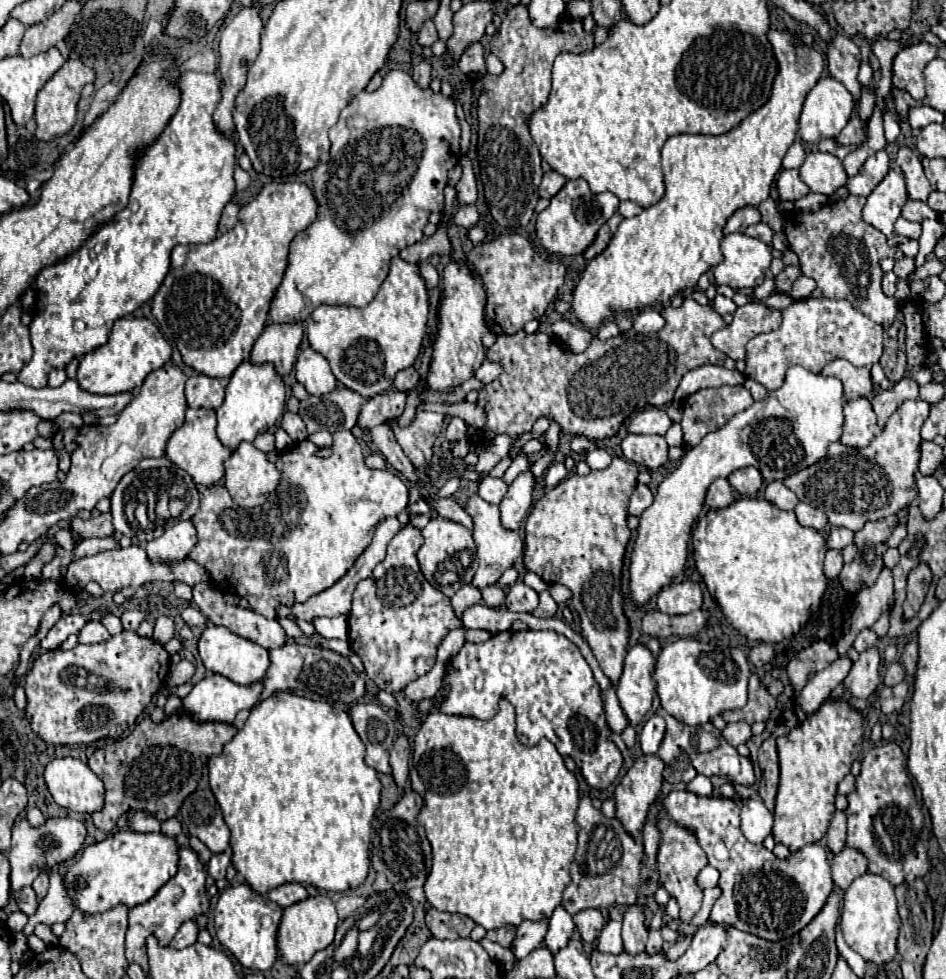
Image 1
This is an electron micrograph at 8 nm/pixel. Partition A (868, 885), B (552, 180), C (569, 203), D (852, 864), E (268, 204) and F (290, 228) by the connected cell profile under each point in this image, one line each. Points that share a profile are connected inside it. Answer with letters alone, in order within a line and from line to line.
A
B
C
D
E F

